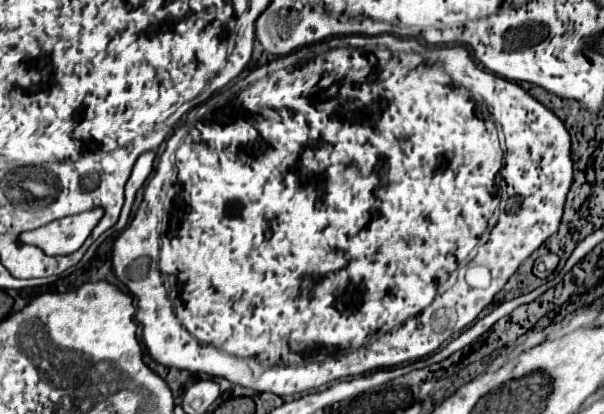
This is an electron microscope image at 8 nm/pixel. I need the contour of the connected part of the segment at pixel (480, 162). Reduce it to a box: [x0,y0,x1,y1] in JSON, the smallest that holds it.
[113,36,573,396]

